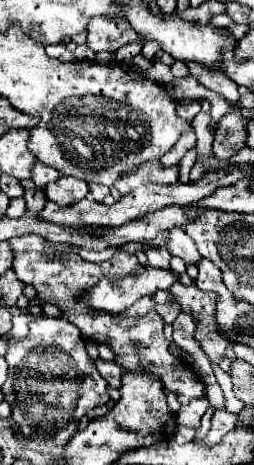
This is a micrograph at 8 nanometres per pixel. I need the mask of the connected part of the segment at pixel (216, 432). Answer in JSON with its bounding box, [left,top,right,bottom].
[202,410,238,446]

